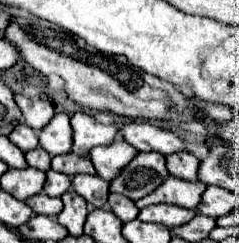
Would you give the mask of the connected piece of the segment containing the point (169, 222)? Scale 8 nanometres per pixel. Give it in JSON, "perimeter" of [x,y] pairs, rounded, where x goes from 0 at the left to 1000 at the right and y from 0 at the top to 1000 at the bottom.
{"perimeter":[[[665,835],[665,844],[623,844],[607,860],[582,868],[582,901],[590,909],[623,909],[623,918],[682,918],[690,934],[741,934],[741,926],[774,926],[782,909],[799,909],[816,893],[816,868],[791,868],[774,852],[724,852],[707,835]]]}

